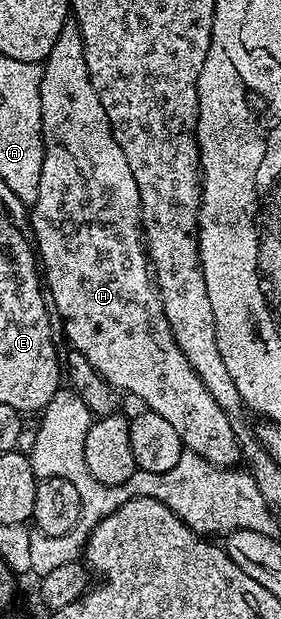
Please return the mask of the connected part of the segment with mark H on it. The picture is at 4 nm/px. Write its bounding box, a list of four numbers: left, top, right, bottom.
[30,20,241,467]

